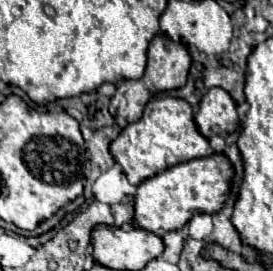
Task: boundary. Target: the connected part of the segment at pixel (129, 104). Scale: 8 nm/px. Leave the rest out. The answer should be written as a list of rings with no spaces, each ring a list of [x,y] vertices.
[[[122,80],[110,100],[110,114],[122,122],[136,122],[150,100],[150,90],[142,80]]]

